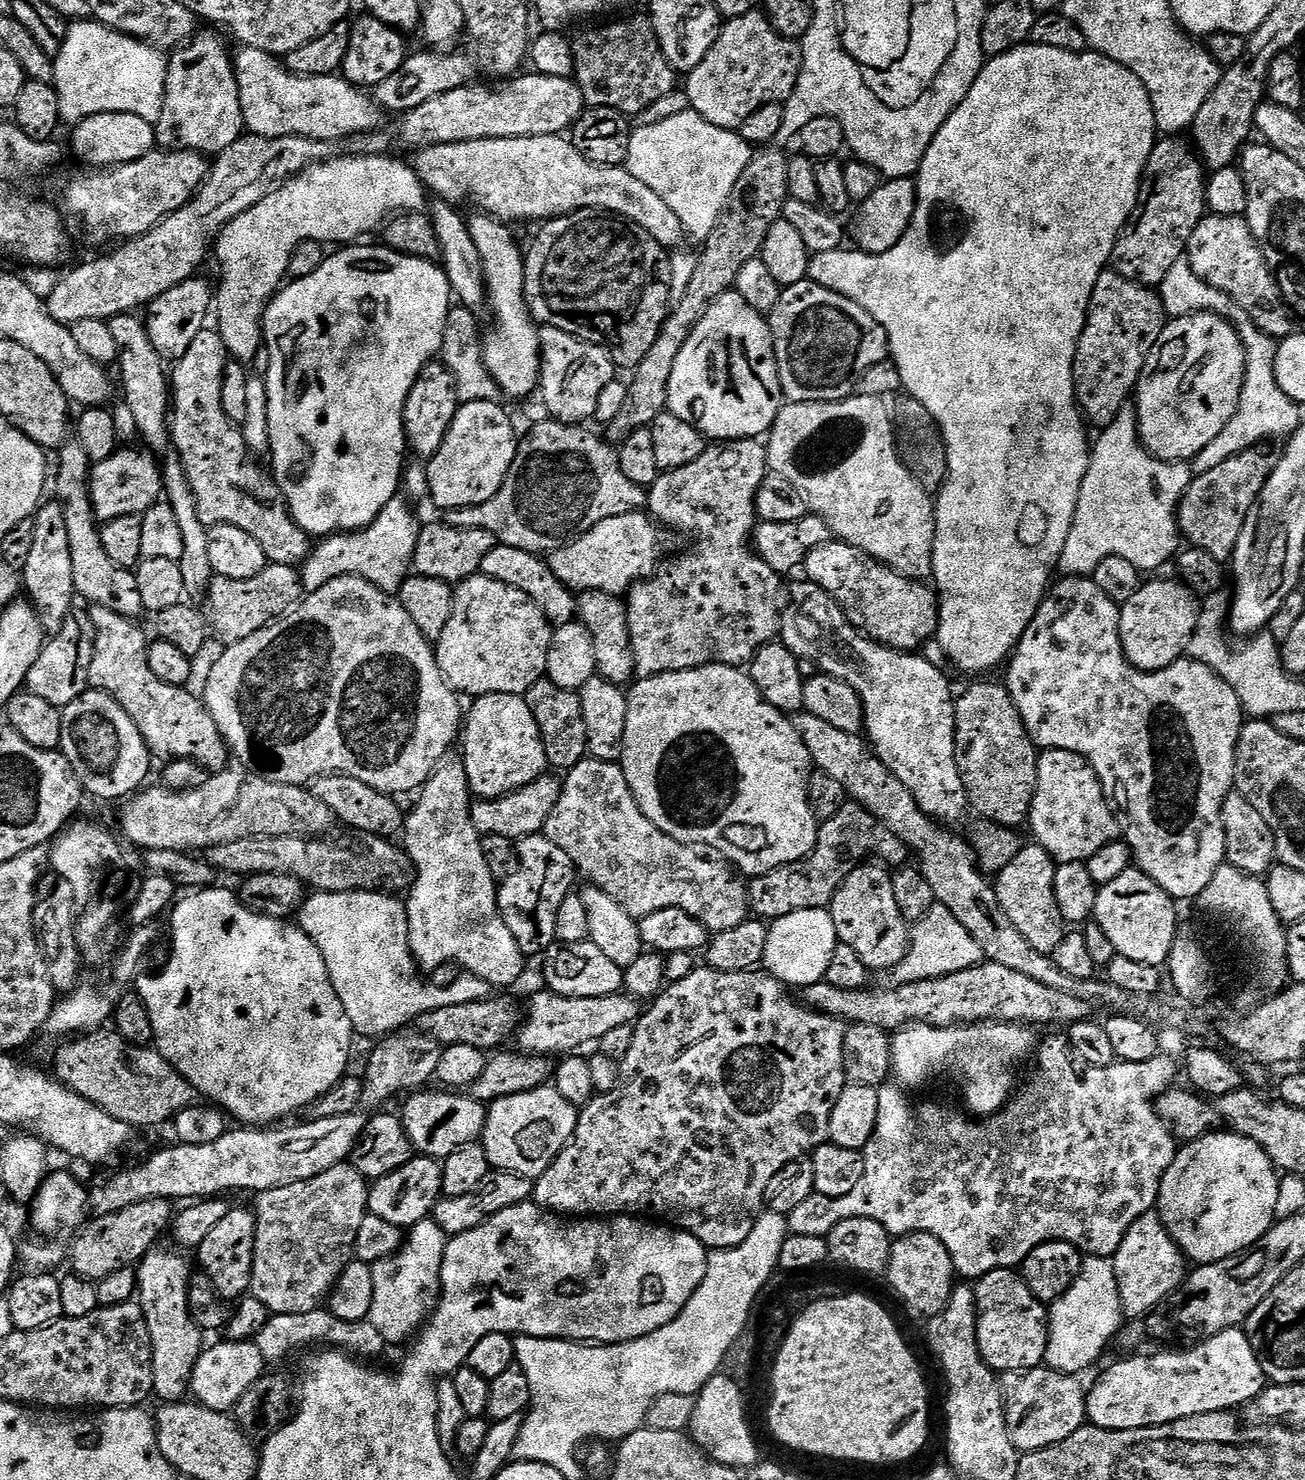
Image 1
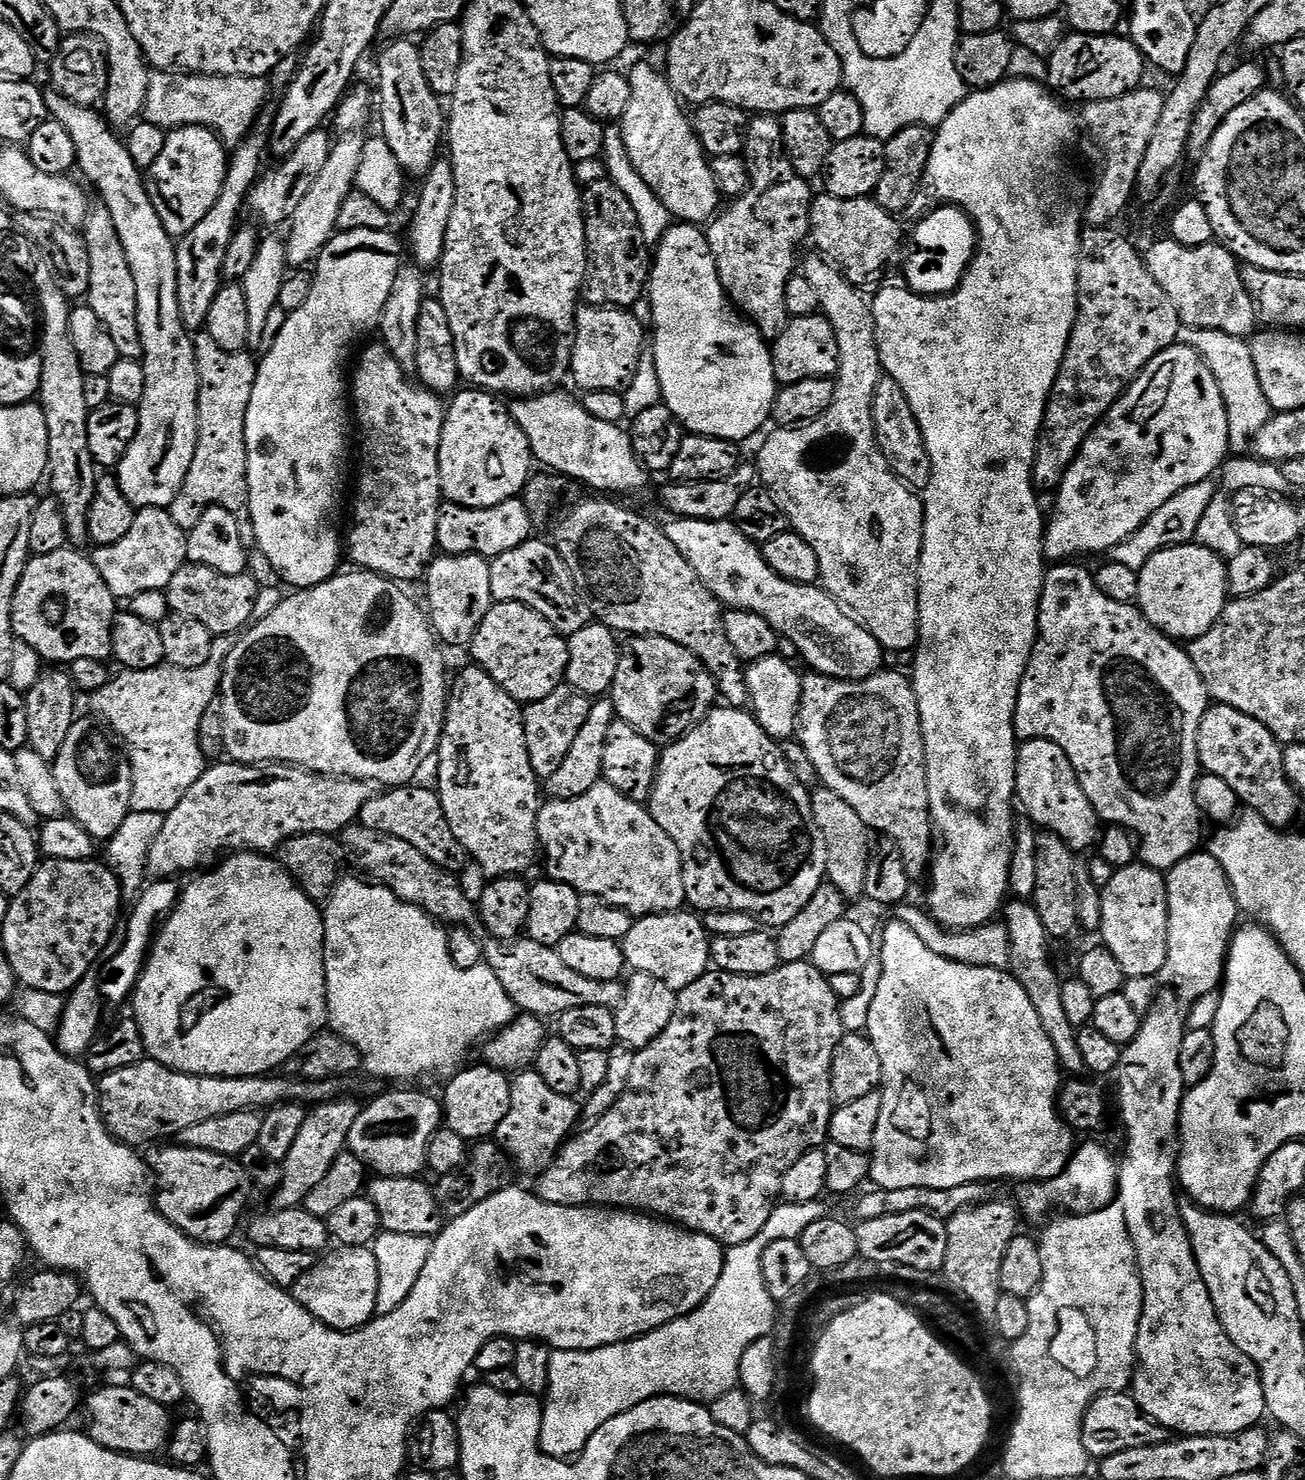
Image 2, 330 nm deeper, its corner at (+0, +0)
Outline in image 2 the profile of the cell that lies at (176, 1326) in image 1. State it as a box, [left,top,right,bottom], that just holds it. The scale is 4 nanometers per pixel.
[146,1142,254,1245]

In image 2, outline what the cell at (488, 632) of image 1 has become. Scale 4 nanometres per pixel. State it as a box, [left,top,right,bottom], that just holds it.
[470,600,568,705]

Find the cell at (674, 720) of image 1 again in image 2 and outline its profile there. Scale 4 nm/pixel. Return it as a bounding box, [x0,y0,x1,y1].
[646,706,828,930]

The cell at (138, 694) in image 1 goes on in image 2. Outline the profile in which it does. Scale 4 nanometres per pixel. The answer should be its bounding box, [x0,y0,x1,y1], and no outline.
[12,546,117,666]

